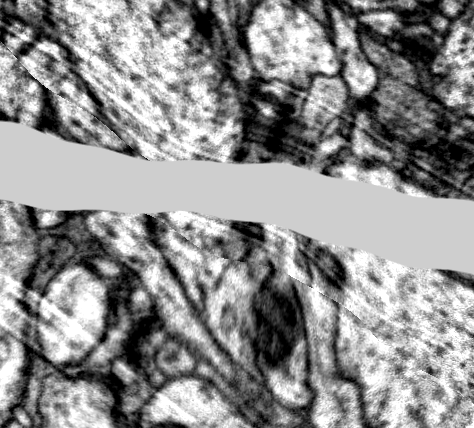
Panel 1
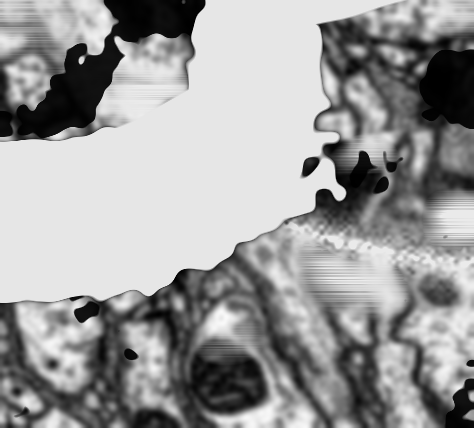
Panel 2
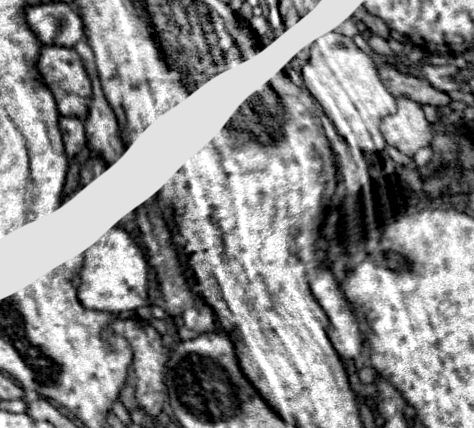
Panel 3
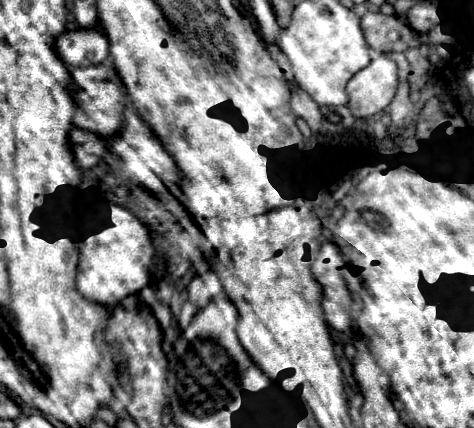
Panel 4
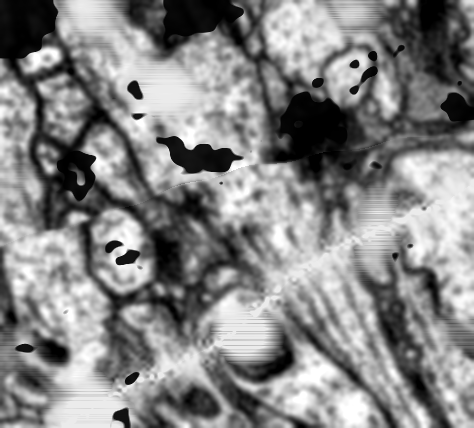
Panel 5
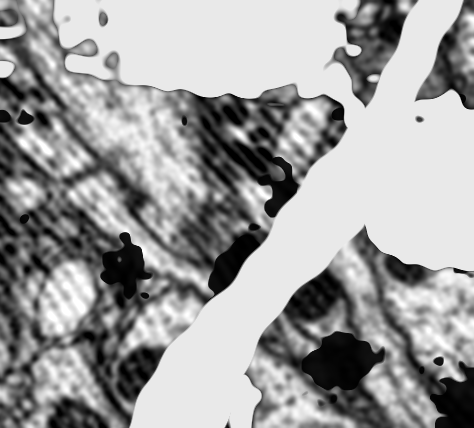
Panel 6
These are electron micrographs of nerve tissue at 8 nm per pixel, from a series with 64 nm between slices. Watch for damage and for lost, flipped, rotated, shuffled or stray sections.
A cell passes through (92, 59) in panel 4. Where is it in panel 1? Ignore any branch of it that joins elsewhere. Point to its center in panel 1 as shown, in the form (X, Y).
(19, 35)

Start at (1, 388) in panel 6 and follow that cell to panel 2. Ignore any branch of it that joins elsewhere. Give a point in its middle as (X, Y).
(90, 399)

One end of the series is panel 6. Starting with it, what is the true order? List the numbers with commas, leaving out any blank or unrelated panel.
6, 1, 2, 5, 4, 3

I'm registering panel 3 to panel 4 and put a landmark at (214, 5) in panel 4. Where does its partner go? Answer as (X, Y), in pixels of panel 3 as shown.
(217, 30)

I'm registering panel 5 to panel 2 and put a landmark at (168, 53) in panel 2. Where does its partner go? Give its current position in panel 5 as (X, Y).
(202, 49)

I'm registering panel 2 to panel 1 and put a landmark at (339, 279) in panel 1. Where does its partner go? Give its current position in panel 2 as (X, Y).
(451, 303)

